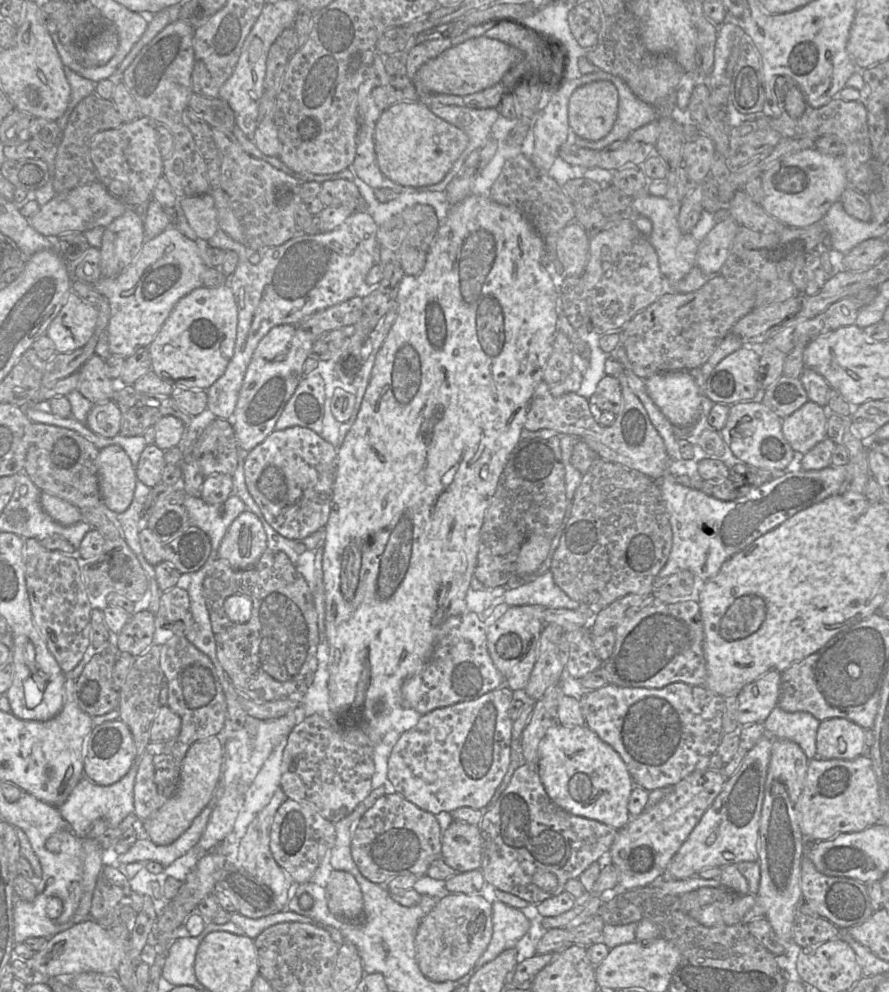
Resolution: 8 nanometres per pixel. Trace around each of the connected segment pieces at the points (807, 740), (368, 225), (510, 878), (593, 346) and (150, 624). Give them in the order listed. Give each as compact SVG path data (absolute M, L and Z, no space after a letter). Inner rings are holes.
M776 706L762 724L767 734L795 742L812 760L817 758L816 736L820 723L809 712L787 712Z
M354 211L341 225L332 231L313 235L297 234L279 246L265 248L261 261L252 265L248 261L250 250L236 242L222 230L206 240L212 248L230 250L238 255L238 264L227 286L232 290L238 307L237 335L234 354L224 374L206 390L207 409L219 419L230 419L236 408L243 380L252 355L261 339L274 326L281 324L299 324L305 317L349 300L357 295L359 288L365 283L369 270L379 264L379 247L376 238L379 226L365 211Z
M527 763L515 769L506 788L502 791L502 793L499 795L497 799L492 800L491 803L484 809L482 819L478 824L478 826L480 828L481 835L483 838L482 861L480 870L484 876L485 882L493 885L498 890L513 894L527 901L529 904L531 903L534 905L537 905L542 901L551 898L552 896L556 896L562 893L564 891L565 884L568 880L578 879L581 873L589 865L591 865L594 862L597 862L604 854L609 853L610 847L615 839L618 830L598 820L571 814L562 809L561 807L559 807L558 805L556 805L548 796L535 766L532 766L531 764ZM539 871L545 871L554 874L558 880L557 887L550 891L544 891L539 886L537 886L533 881L533 876L535 873Z
M589 330L587 333L579 334L589 345L591 350L591 357L589 364L584 371L581 386L576 393L589 401L592 395L595 393L600 380L602 380L606 376L606 361L610 357L617 360L617 354L616 349L611 351L611 354L608 352L604 352L599 345L601 335L594 332L593 330Z
M142 611L131 614L129 621L116 635L115 643L121 652L138 656L153 644L155 630L154 613Z

